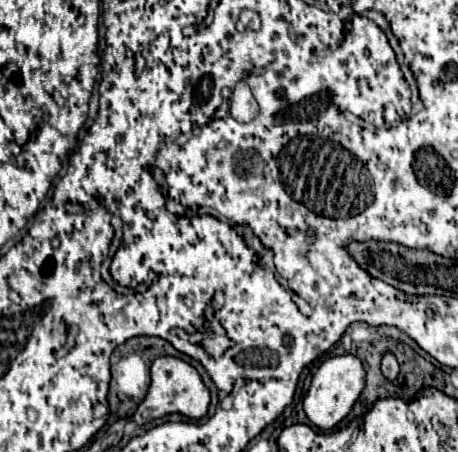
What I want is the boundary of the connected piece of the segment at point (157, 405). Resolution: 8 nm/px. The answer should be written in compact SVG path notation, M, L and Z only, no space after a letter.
M163 356L151 364L151 386L149 386L145 400L137 408L133 420L141 426L157 418L163 418L167 414L183 414L193 420L201 420L203 416L207 416L209 404L211 404L211 394L207 386L203 384L199 372L191 364L179 358Z

